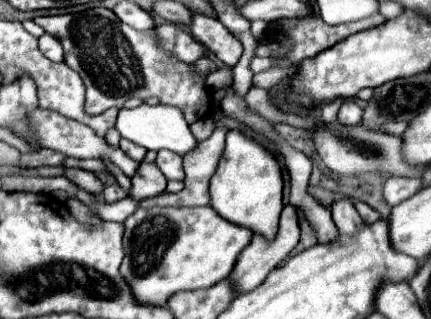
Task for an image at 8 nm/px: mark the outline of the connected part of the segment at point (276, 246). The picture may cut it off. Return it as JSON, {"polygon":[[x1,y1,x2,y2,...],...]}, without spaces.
{"polygon":[[288,204,288,206,284,206,284,210,282,210,276,238,274,238,274,240,266,240,264,236,254,234,250,246,246,246,244,252,240,254,236,266,234,266,232,274,230,274,230,280,232,280,234,288,236,288,236,292,248,292,248,290,254,290,256,286,260,286,260,284,266,280,266,276,268,276,274,268,278,268,278,266,288,258,288,254,294,250,294,246,298,244,298,240,300,240,298,208,292,206,292,204]]}

